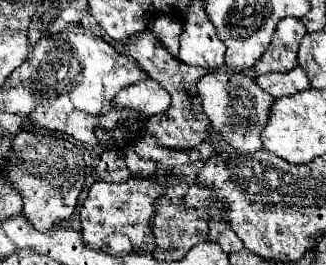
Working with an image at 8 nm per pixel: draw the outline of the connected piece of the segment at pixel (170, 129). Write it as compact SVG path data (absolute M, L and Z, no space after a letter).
M146 30L144 34L132 36L130 44L128 44L128 52L140 64L140 68L144 72L148 72L150 78L156 80L172 96L172 104L170 104L168 112L152 116L146 122L146 132L154 134L158 138L158 142L160 142L160 138L164 138L163 146L172 148L172 150L192 150L192 148L196 148L206 138L206 134L208 134L206 130L208 130L208 124L210 124L208 116L202 110L200 96L198 96L198 90L196 90L198 78L204 76L208 70L184 66L180 60L172 58L164 50L164 46L152 36L150 30Z

